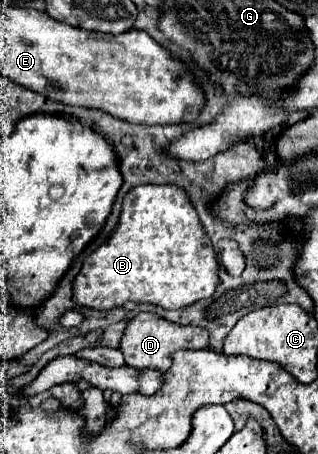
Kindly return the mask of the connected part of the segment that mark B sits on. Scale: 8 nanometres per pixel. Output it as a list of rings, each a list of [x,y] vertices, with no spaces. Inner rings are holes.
[[[137,185],[123,199],[119,225],[111,239],[93,251],[73,281],[75,303],[91,309],[113,309],[125,303],[151,303],[181,309],[213,297],[219,285],[219,263],[185,189],[177,185]]]

